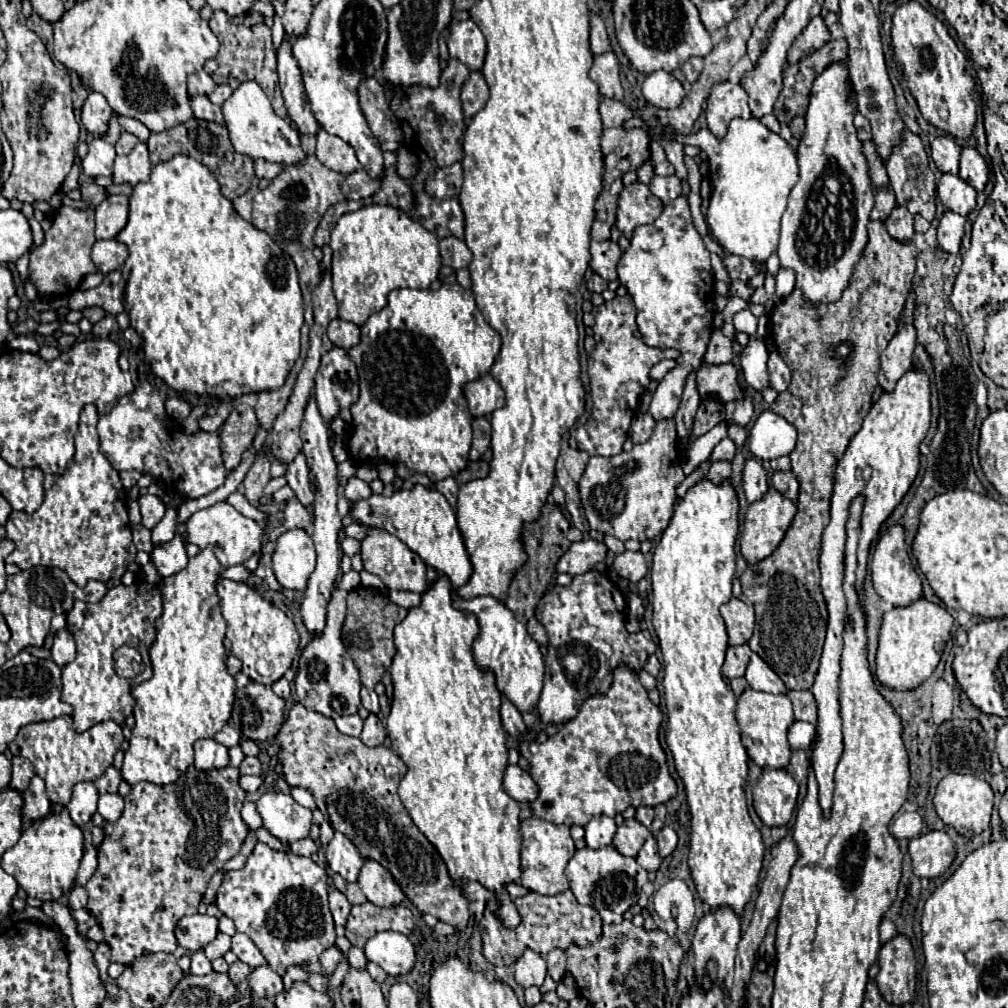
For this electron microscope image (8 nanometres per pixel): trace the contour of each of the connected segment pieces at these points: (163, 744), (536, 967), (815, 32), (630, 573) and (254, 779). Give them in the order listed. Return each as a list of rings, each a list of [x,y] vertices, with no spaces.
[[[202,549],[196,557],[192,557],[180,573],[162,581],[162,601],[164,613],[156,621],[156,641],[150,647],[150,661],[154,675],[152,679],[136,685],[132,689],[132,697],[136,699],[134,717],[136,725],[132,729],[130,747],[124,755],[122,777],[128,785],[136,785],[140,781],[150,781],[154,785],[174,783],[182,773],[186,773],[188,765],[194,761],[194,743],[200,737],[214,737],[224,723],[230,719],[236,683],[234,677],[226,671],[226,621],[220,609],[220,597],[216,591],[216,583],[220,581],[222,565],[216,559],[214,551]]]
[[[526,949],[524,955],[516,961],[516,981],[526,989],[526,987],[542,987],[544,977],[546,977],[546,961],[540,953]]]
[[[814,17],[804,29],[802,33],[794,39],[790,51],[788,51],[788,61],[796,63],[800,61],[804,55],[820,49],[822,45],[826,45],[830,41],[830,31],[824,23],[822,17]]]
[[[624,551],[624,553],[618,553],[614,557],[614,563],[612,563],[612,569],[628,579],[632,585],[636,585],[640,579],[646,577],[648,573],[648,567],[646,567],[646,561],[644,561],[644,555],[640,551]]]
[[[244,775],[244,777],[240,779],[240,787],[242,787],[244,791],[248,791],[248,793],[258,791],[260,785],[262,785],[262,777],[258,777],[258,775]]]

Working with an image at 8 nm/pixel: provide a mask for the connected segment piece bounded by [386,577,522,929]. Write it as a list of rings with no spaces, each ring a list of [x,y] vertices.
[[[440,577],[422,595],[422,605],[410,609],[406,619],[394,629],[396,657],[390,667],[394,699],[386,727],[392,739],[392,751],[408,767],[400,781],[398,795],[410,819],[438,849],[454,881],[478,881],[488,891],[496,893],[494,901],[498,909],[494,913],[504,927],[514,929],[520,925],[522,917],[506,885],[520,879],[520,805],[502,787],[508,757],[506,731],[500,723],[500,691],[496,687],[496,675],[480,671],[476,665],[472,645],[478,635],[480,625],[476,617],[452,607],[450,581]]]

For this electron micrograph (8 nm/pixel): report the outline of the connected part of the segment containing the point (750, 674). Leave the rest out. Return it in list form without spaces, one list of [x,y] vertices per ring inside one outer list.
[[[756,653],[750,657],[748,669],[746,669],[746,681],[756,691],[764,691],[764,693],[786,693],[786,687],[780,681],[780,677]]]

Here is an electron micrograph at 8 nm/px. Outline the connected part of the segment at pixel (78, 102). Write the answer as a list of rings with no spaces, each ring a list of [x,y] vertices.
[[[69,70],[69,76],[71,79],[71,85],[74,85],[72,92],[73,105],[75,109],[80,110],[88,96],[88,91],[83,88],[80,78],[74,71]]]

